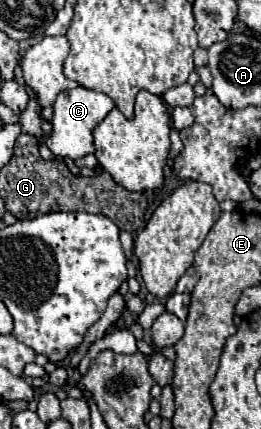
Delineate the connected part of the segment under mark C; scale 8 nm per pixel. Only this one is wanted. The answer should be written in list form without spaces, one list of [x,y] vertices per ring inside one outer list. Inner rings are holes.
[[[78,86],[74,90],[60,92],[56,102],[54,102],[54,118],[52,118],[54,132],[46,140],[46,146],[52,150],[54,156],[68,156],[72,160],[78,160],[78,158],[92,154],[94,152],[92,130],[98,122],[104,120],[104,116],[112,108],[114,108],[112,98],[108,98],[102,92],[94,92],[94,90],[88,90],[88,88],[82,88],[82,86]]]

